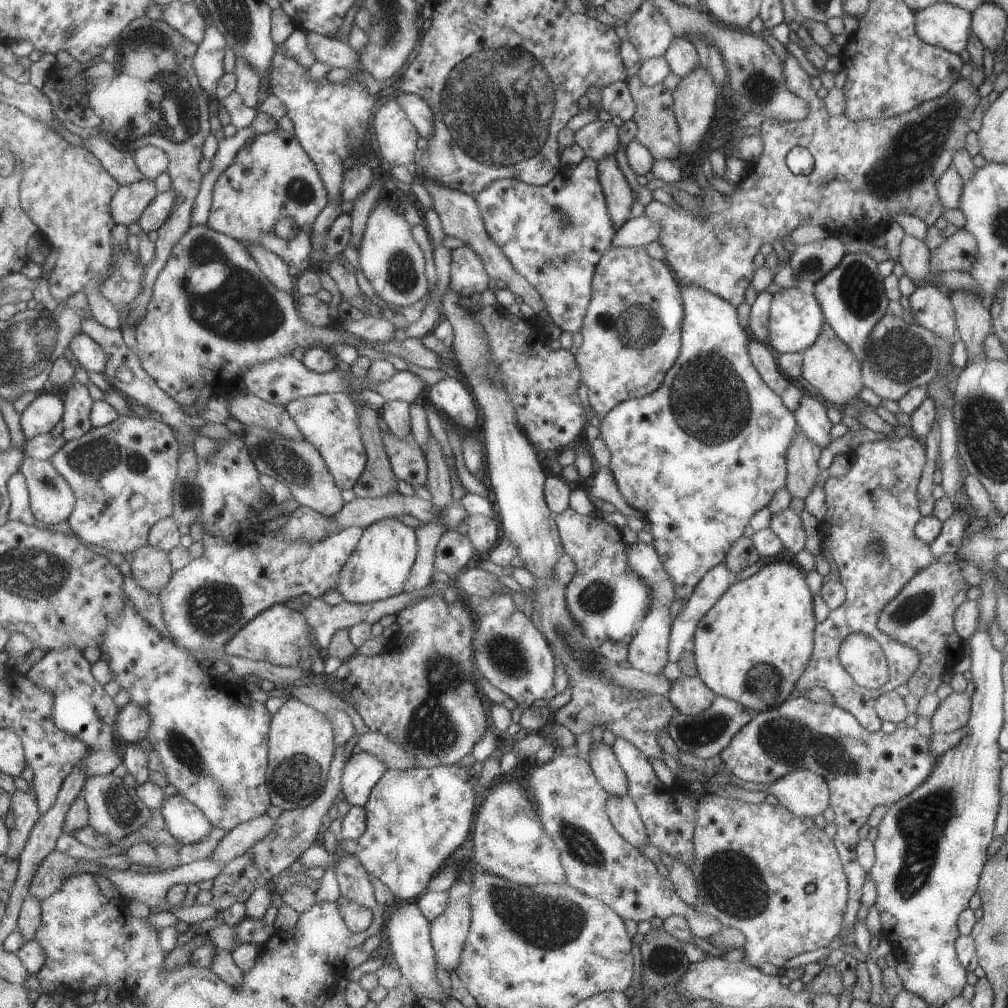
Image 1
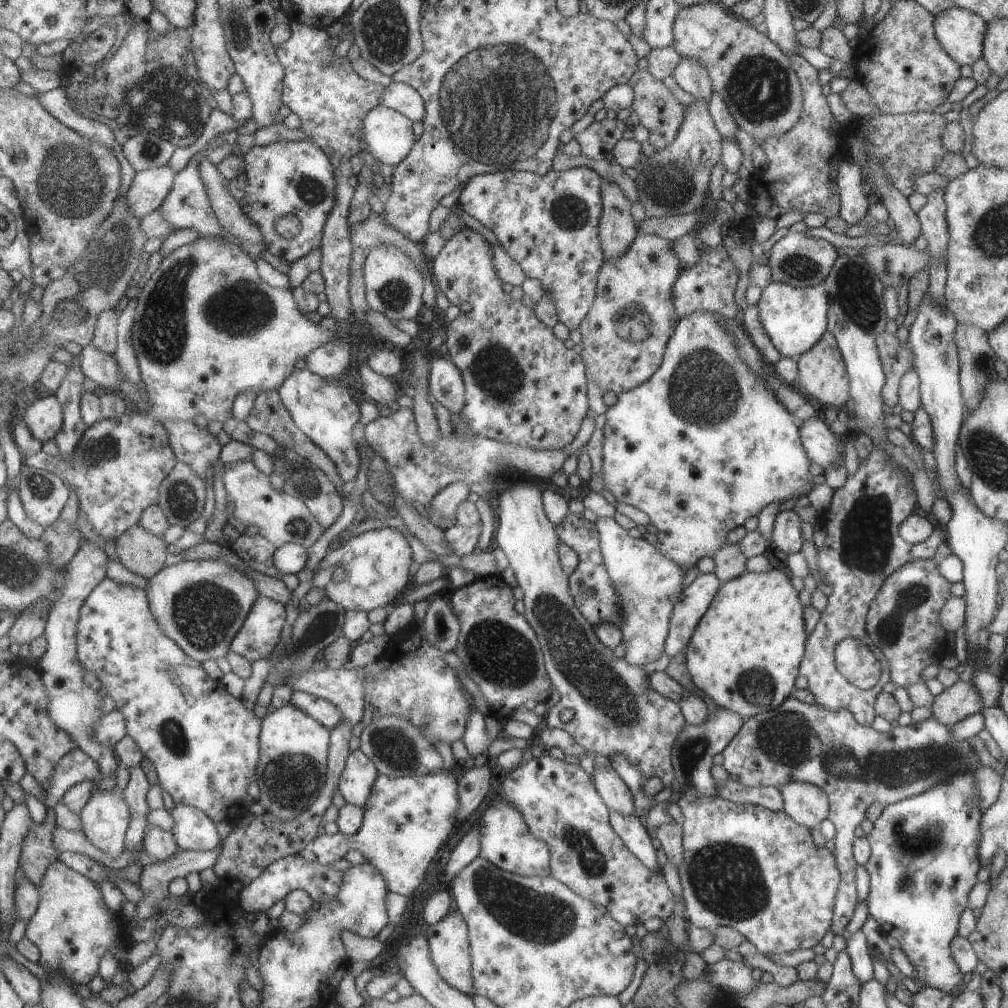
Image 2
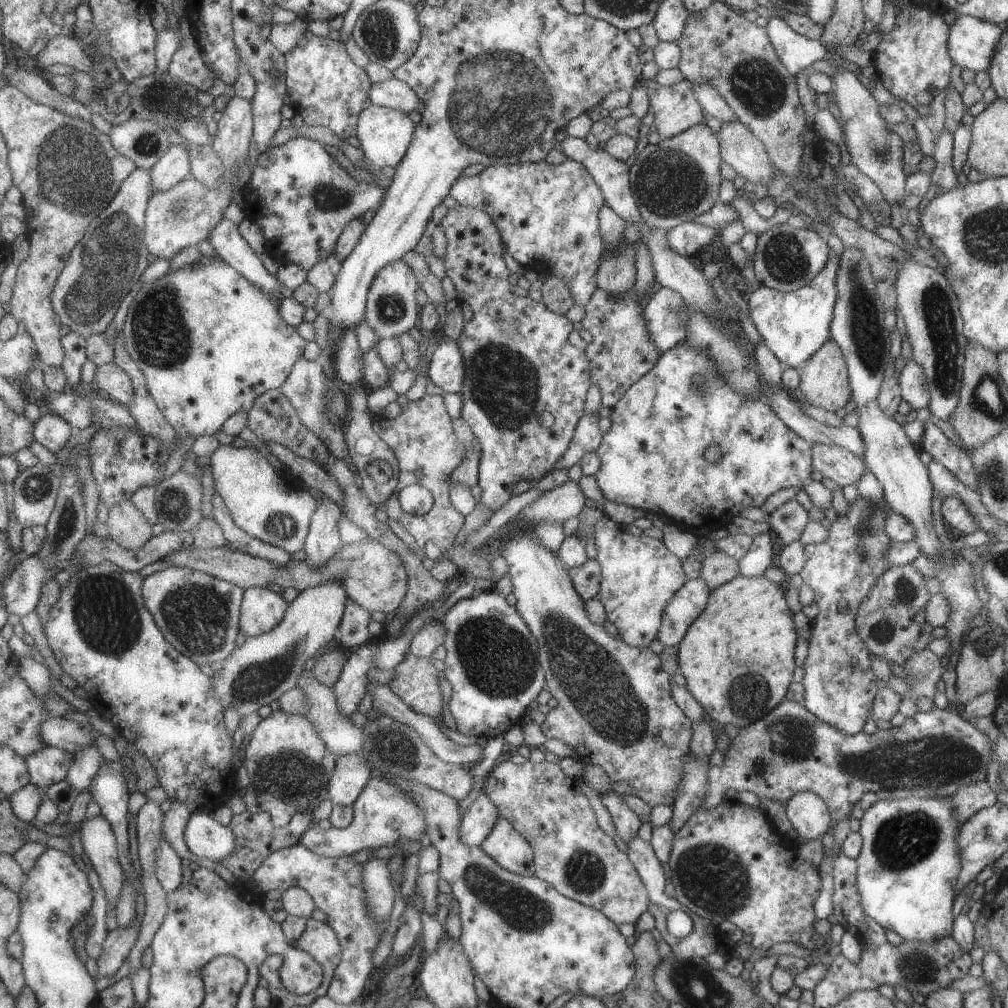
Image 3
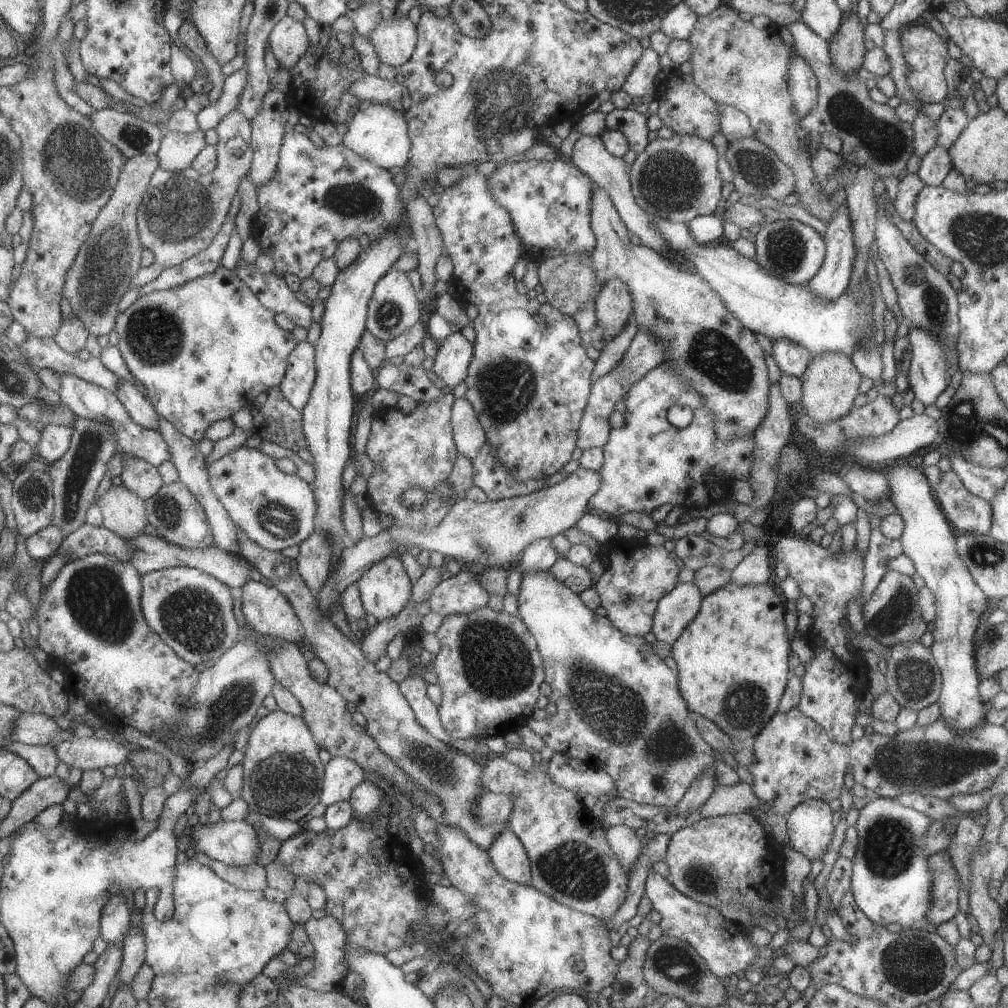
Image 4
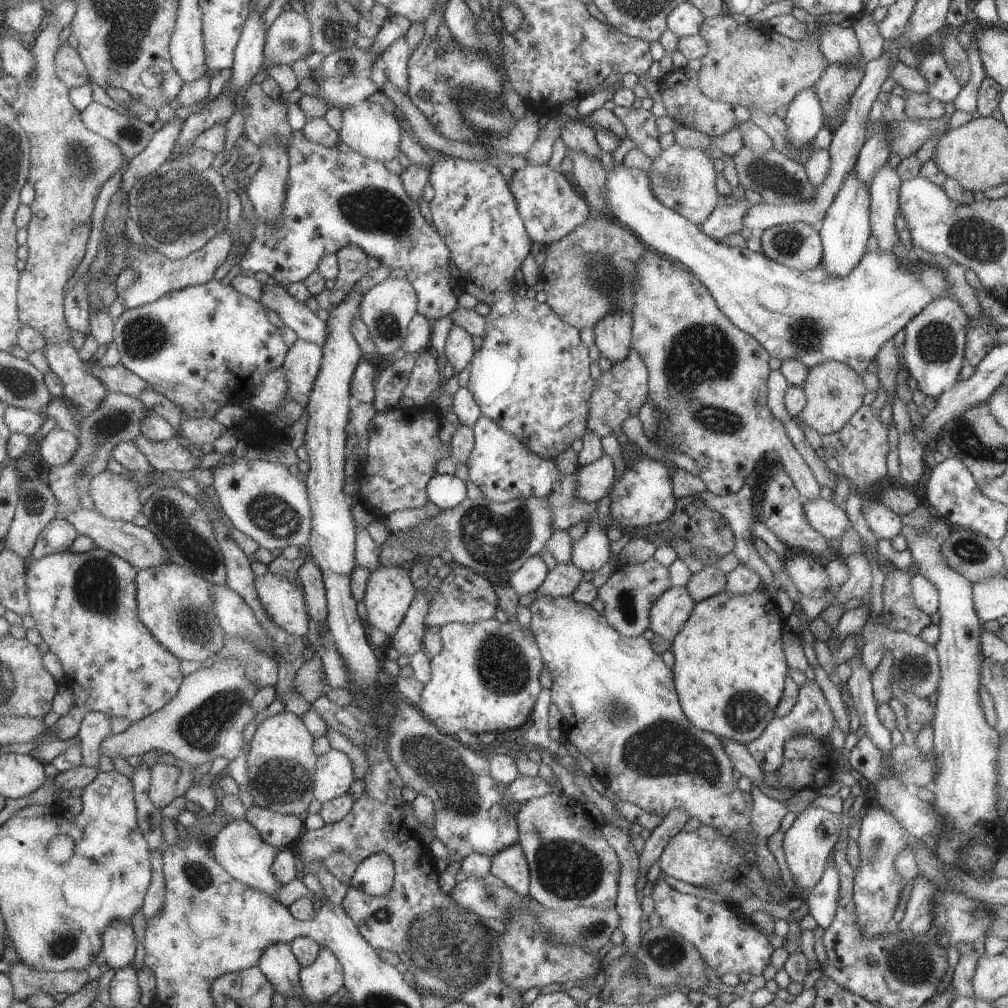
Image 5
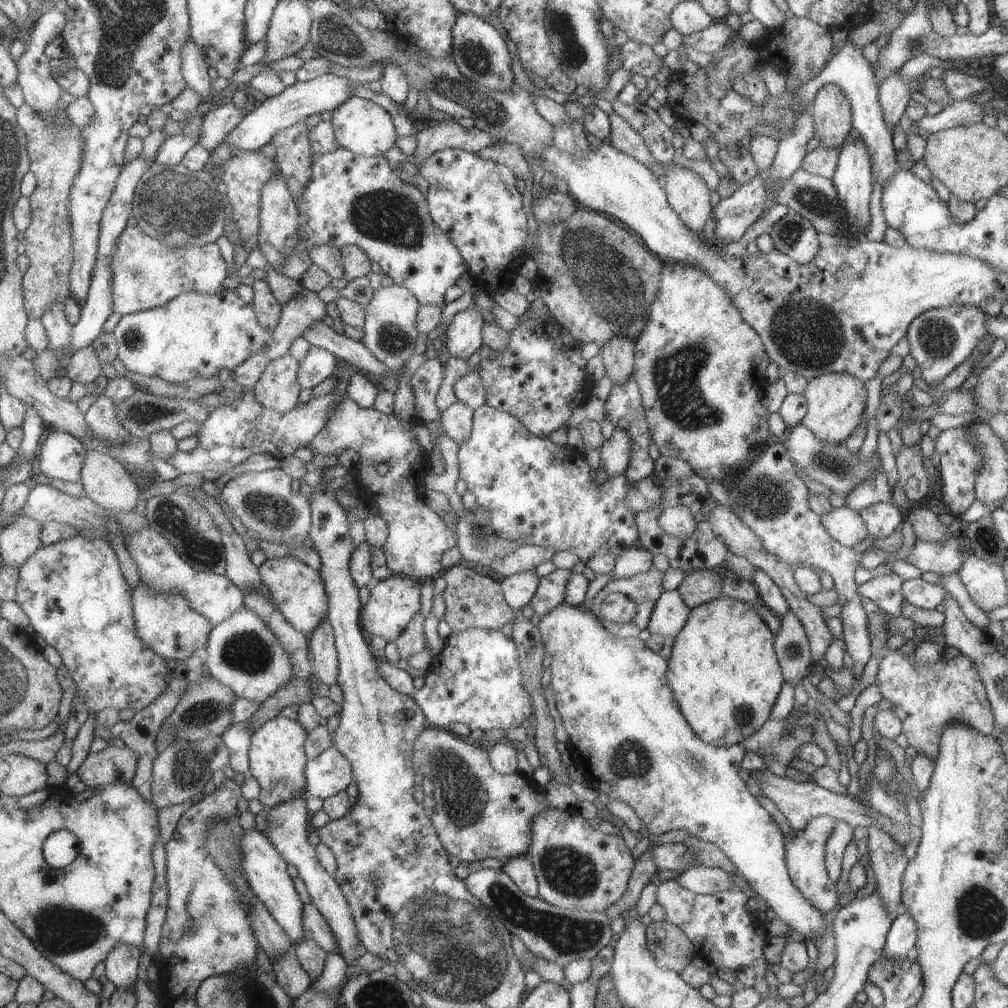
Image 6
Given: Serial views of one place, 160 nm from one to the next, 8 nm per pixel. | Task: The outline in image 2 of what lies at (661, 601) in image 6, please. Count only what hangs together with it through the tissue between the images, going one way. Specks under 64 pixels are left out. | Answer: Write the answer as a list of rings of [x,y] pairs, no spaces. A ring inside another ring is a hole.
[[[698,572],[691,584],[682,590],[681,598],[674,605],[668,620],[668,633],[664,640],[664,652],[667,656],[675,656],[686,648],[720,584],[714,572]]]

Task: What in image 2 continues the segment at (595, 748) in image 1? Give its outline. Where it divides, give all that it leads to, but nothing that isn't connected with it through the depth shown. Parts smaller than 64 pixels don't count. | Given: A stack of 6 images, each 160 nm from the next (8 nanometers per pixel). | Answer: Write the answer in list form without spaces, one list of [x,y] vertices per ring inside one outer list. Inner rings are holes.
[[[610,766],[594,767],[592,781],[608,810],[631,815],[635,813],[634,802],[630,790],[621,777]]]

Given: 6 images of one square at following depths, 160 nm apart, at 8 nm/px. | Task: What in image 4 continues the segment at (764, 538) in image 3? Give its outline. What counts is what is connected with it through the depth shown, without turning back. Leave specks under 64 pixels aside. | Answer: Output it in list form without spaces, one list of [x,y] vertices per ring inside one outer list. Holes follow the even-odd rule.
[[[757,545],[730,571],[730,581],[738,585],[758,585],[771,576],[769,570],[768,545]]]

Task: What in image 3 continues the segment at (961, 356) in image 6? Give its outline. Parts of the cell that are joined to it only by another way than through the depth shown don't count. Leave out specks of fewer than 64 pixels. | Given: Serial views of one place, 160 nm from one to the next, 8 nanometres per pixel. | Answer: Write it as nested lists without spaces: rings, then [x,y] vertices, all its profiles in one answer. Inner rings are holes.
[[[908,360],[898,376],[900,397],[915,410],[925,408],[929,400],[926,389],[926,378],[921,366],[915,361]]]

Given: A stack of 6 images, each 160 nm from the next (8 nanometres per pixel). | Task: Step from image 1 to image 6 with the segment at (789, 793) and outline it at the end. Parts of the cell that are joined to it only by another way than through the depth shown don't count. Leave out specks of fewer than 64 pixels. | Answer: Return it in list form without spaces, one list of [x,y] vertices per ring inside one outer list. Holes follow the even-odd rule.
[[[819,815],[812,818],[801,830],[793,830],[784,836],[784,853],[788,875],[793,886],[803,895],[813,908],[825,914],[835,907],[837,895],[833,884],[826,873],[824,865],[824,850],[827,838],[836,825],[834,818]]]

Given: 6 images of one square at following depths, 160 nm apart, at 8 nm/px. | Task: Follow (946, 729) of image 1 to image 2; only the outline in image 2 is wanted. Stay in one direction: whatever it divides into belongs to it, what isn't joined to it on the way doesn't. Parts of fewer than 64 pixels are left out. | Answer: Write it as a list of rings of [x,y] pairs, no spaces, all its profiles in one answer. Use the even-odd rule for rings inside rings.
[[[960,680],[952,687],[944,687],[942,692],[934,697],[930,706],[931,716],[946,727],[981,712],[982,708],[976,688],[970,681]]]

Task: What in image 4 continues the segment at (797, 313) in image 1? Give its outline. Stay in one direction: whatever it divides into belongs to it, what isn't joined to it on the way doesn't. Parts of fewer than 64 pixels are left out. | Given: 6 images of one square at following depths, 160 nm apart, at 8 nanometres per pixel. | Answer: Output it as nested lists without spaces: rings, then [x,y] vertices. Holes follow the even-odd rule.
[[[836,206],[837,212],[826,224],[826,231],[823,237],[825,245],[824,261],[819,270],[806,282],[810,292],[825,303],[833,302],[843,291],[846,290],[853,259],[856,257],[854,240],[846,206]],[[778,338],[770,341],[771,352],[782,374],[794,377],[801,376],[807,370],[808,362],[812,355],[807,349],[798,344],[787,341],[786,338]]]

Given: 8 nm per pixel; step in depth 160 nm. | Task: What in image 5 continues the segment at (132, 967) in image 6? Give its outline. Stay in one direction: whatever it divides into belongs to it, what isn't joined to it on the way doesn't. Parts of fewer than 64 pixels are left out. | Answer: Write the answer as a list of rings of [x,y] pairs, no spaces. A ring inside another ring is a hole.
[[[115,922],[104,934],[104,954],[108,966],[121,970],[131,966],[137,954],[137,936],[131,922]]]

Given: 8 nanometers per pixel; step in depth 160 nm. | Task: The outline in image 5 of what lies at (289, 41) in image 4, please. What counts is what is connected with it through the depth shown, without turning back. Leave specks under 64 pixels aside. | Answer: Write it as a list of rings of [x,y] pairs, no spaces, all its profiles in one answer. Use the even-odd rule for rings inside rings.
[[[297,7],[281,12],[269,28],[264,49],[263,71],[269,76],[271,64],[289,64],[304,60],[313,50],[313,26],[305,12]]]

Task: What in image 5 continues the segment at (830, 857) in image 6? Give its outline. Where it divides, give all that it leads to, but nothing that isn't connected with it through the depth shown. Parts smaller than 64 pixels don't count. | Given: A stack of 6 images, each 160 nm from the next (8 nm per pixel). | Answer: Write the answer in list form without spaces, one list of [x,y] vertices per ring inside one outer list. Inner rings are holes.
[[[829,858],[819,882],[804,895],[809,915],[823,929],[833,922],[833,914],[839,898],[839,876],[833,858]]]

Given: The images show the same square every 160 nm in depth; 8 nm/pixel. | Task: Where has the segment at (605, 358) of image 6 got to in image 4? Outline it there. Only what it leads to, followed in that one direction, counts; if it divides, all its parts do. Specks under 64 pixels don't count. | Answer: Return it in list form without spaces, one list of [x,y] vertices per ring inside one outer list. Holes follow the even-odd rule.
[[[615,277],[602,284],[593,305],[596,324],[602,328],[602,333],[610,336],[610,340],[621,332],[632,316],[629,287]]]

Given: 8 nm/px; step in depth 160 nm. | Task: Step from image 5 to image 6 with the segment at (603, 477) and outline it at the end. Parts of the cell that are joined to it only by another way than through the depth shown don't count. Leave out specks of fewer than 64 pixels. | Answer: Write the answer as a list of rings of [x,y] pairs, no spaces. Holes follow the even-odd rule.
[[[613,429],[611,437],[598,448],[601,468],[608,477],[623,475],[630,459],[630,438],[621,429]]]

